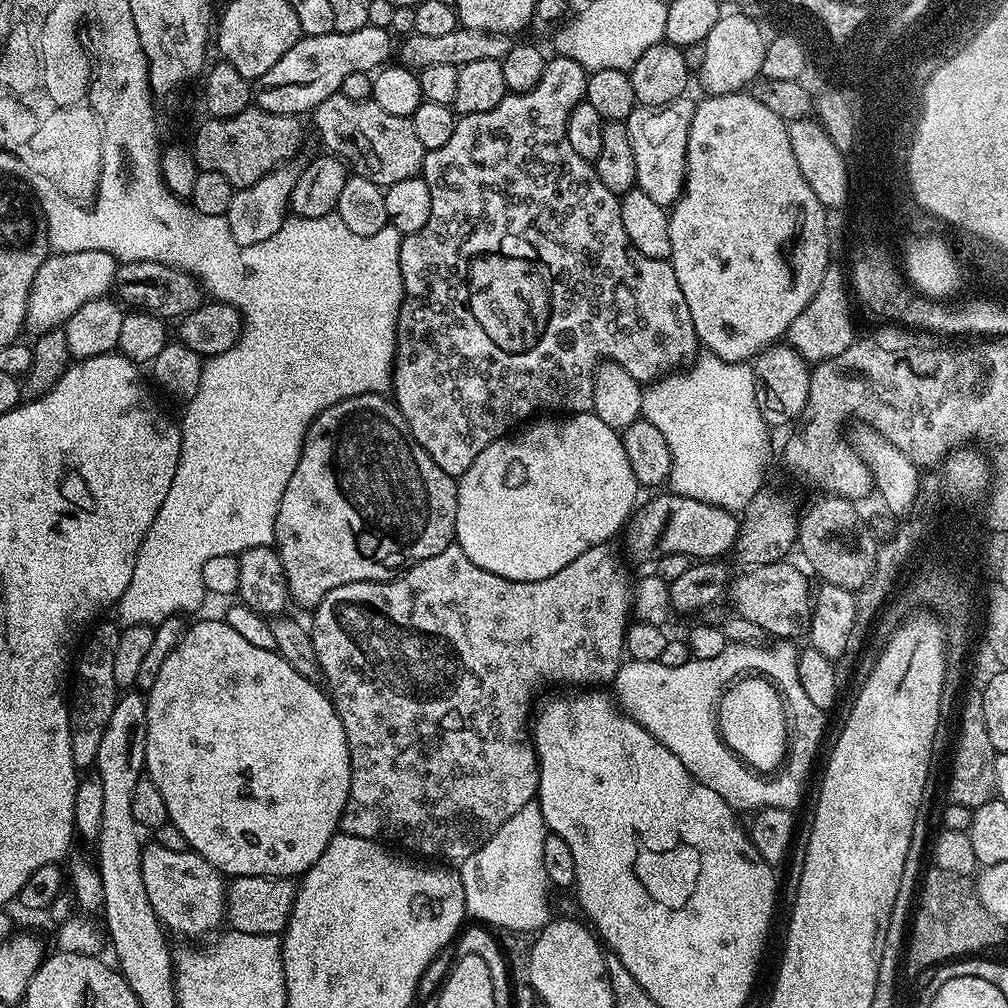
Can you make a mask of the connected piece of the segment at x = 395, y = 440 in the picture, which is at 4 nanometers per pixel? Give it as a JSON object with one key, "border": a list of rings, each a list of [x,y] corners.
{"border":[[[371,392],[351,396],[319,412],[308,428],[300,451],[300,461],[298,466],[294,466],[294,474],[290,474],[290,482],[286,482],[286,494],[282,494],[282,502],[276,511],[274,547],[279,552],[280,561],[286,570],[291,603],[301,604],[304,608],[316,608],[319,604],[321,607],[327,601],[330,590],[338,590],[338,586],[346,586],[350,582],[393,580],[418,562],[434,558],[434,554],[442,554],[442,550],[446,550],[449,544],[453,543],[456,534],[456,485],[457,481],[438,470],[438,466],[434,466],[434,458],[430,458],[430,454],[426,454],[422,446],[418,446],[418,438],[414,438],[406,418],[387,395]]]}

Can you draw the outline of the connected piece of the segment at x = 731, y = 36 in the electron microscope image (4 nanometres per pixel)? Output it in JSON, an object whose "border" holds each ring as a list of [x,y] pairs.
{"border":[[[740,10],[725,11],[714,30],[704,39],[705,54],[698,73],[703,90],[710,96],[721,96],[747,89],[760,76],[766,35],[755,19],[744,15]]]}

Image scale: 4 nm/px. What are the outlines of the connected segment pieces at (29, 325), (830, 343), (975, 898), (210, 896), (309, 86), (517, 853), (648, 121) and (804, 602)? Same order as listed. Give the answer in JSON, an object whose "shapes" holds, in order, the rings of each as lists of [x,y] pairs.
{"shapes":[[[[102,250],[58,252],[49,254],[34,278],[24,319],[27,331],[32,334],[59,329],[86,302],[107,297],[116,283],[118,262]]],[[[836,266],[828,267],[806,310],[802,310],[802,314],[798,314],[794,322],[790,322],[786,333],[787,343],[802,359],[809,362],[819,362],[834,358],[834,354],[842,354],[842,350],[846,350],[846,346],[850,346],[854,339],[852,308],[848,302],[850,303],[850,288],[846,283],[845,273],[840,273]]],[[[935,866],[929,869],[922,876],[918,903],[910,920],[910,939],[906,944],[908,968],[912,972],[927,973],[945,962],[979,953],[976,952],[979,948],[992,948],[1002,933],[1001,924],[987,912],[969,877],[955,876]]],[[[155,842],[145,843],[142,854],[142,883],[146,886],[146,898],[150,898],[150,906],[154,906],[154,914],[169,933],[177,932],[180,936],[204,936],[207,932],[215,933],[217,931],[215,928],[220,923],[222,925],[225,923],[225,877],[197,852],[166,850],[166,846],[158,846]]],[[[359,28],[353,32],[331,32],[317,36],[301,35],[299,42],[266,74],[254,81],[255,107],[270,114],[300,116],[311,113],[326,98],[339,93],[342,82],[350,74],[375,73],[381,66],[387,65],[394,56],[393,33],[387,28]]],[[[539,803],[522,806],[514,818],[506,818],[495,834],[459,865],[464,906],[473,921],[504,932],[535,933],[550,919],[548,875],[542,866],[542,842],[549,835]]],[[[687,95],[661,108],[638,106],[626,121],[630,134],[630,147],[634,150],[636,187],[658,206],[671,209],[684,193],[684,179],[688,173],[688,135],[697,101]]],[[[781,562],[779,564],[761,564],[759,566],[753,567],[751,570],[745,571],[748,572],[745,576],[740,576],[731,581],[726,589],[726,600],[729,600],[730,603],[733,604],[735,615],[741,616],[744,619],[748,619],[750,622],[754,622],[755,625],[760,626],[764,632],[767,633],[769,637],[774,638],[774,636],[779,638],[781,641],[784,642],[792,642],[795,641],[797,638],[795,636],[803,637],[808,630],[808,621],[812,618],[812,604],[810,603],[810,588],[808,592],[808,580],[806,577],[803,576],[802,573],[799,572],[798,569],[795,568],[794,565],[788,564],[789,562]]]]}

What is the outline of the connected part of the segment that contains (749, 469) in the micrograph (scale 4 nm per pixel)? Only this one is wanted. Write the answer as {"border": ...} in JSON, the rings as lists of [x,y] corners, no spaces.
{"border":[[[711,354],[701,355],[681,374],[671,375],[644,388],[642,416],[654,422],[658,430],[662,430],[662,438],[666,438],[666,446],[670,446],[672,469],[668,475],[668,484],[675,495],[698,498],[719,508],[740,510],[761,491],[770,425],[760,416],[756,386],[750,379],[747,363],[731,364]]]}

